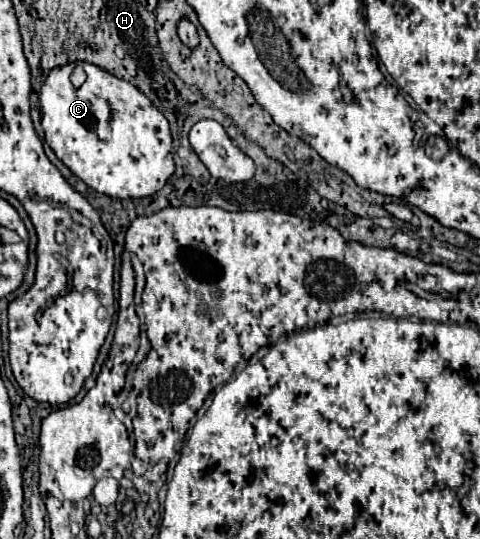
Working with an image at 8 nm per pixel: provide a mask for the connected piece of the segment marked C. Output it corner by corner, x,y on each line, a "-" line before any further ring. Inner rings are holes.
68,63
58,69
52,69
40,89
40,113
44,139
56,157
88,187
98,193
130,199
130,197
148,197
164,187
166,179
174,173
172,159
172,135
166,117
154,107
154,103
140,93
132,83
114,77
106,69
100,69
92,63
-
76,65
82,65
86,71
86,83
74,87
70,75

